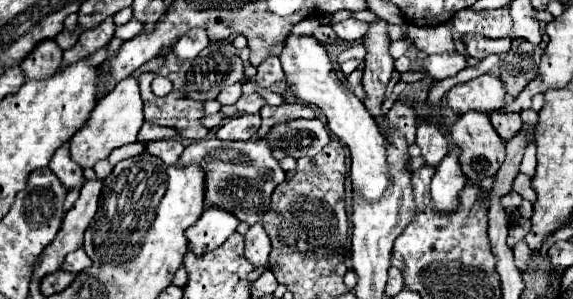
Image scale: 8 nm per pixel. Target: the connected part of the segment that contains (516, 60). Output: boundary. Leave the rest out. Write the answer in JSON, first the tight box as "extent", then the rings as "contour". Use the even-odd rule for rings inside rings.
{"extent":[499,42,543,96],"contour":[[[521,42],[517,48],[511,48],[499,64],[499,78],[505,82],[505,90],[511,96],[517,96],[535,76],[537,66],[543,56],[543,50],[531,42]]]}

